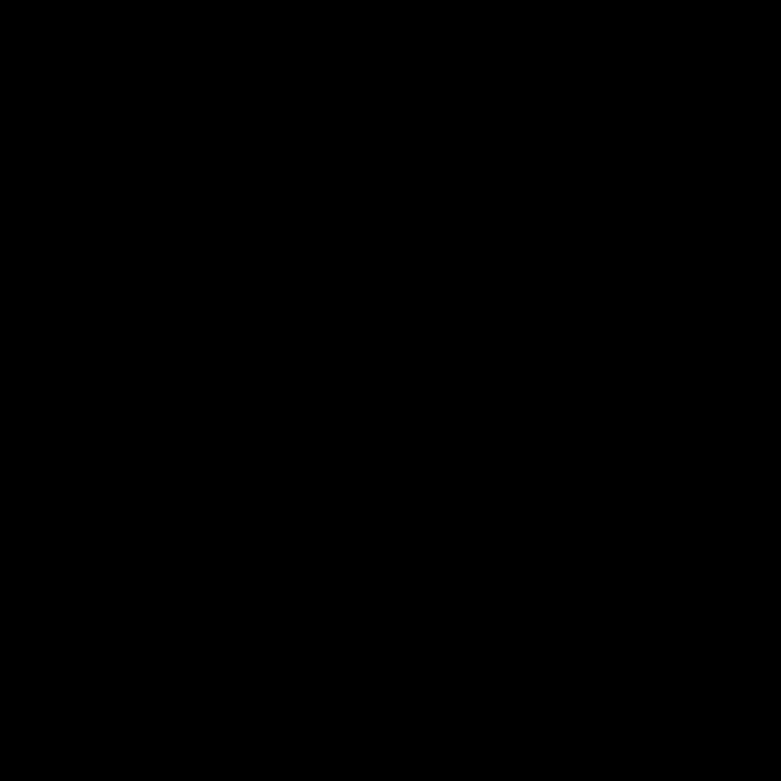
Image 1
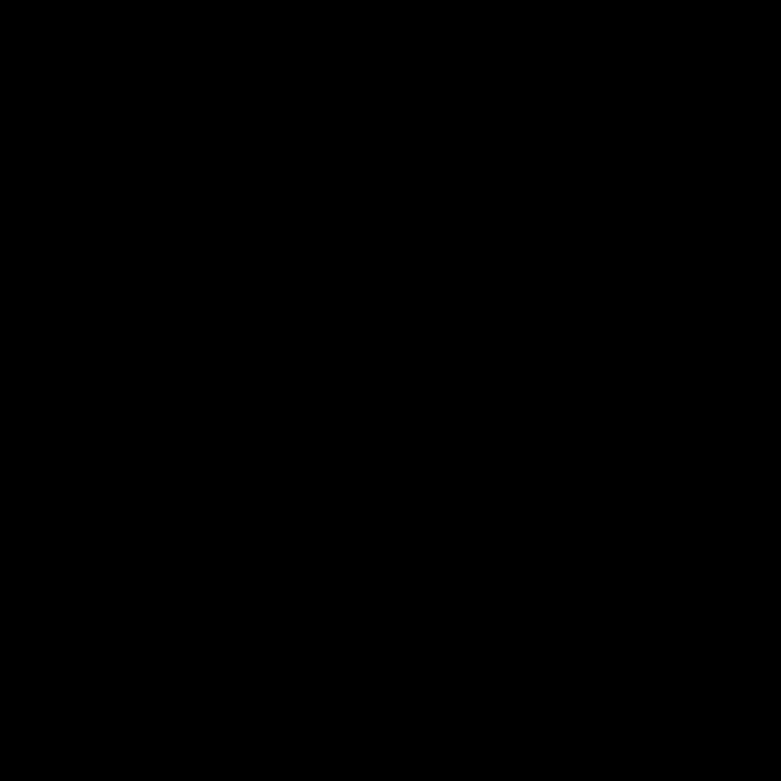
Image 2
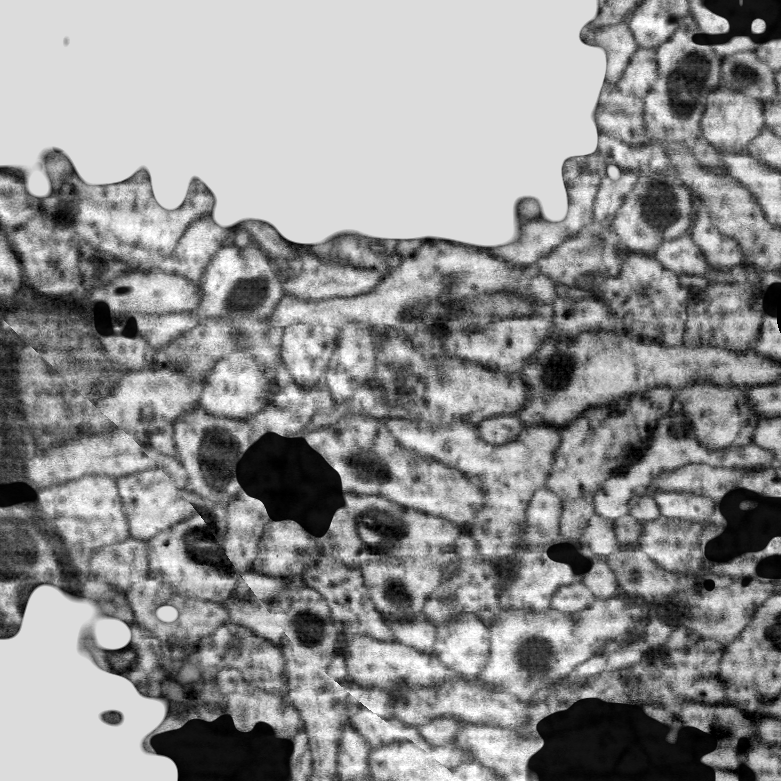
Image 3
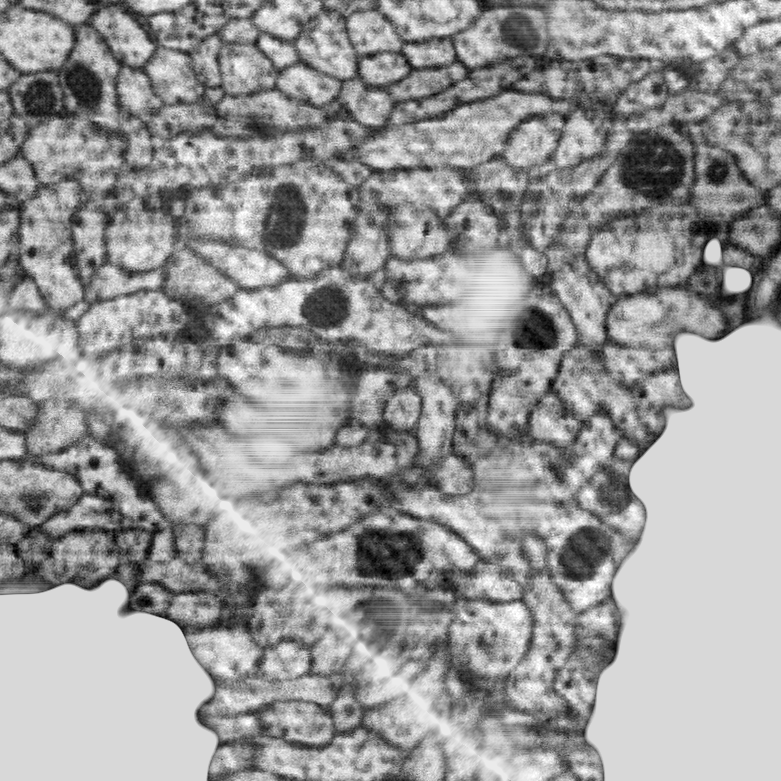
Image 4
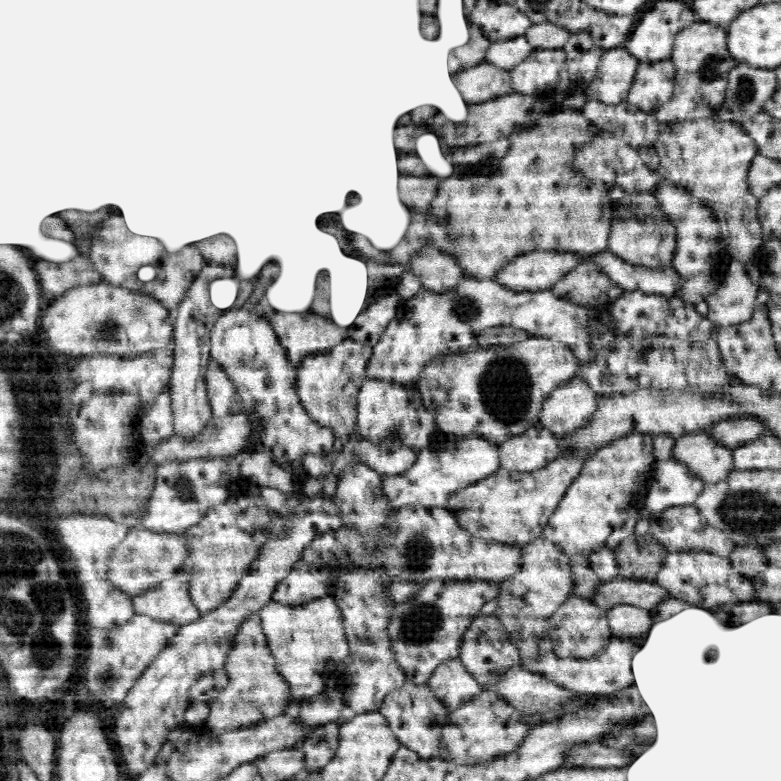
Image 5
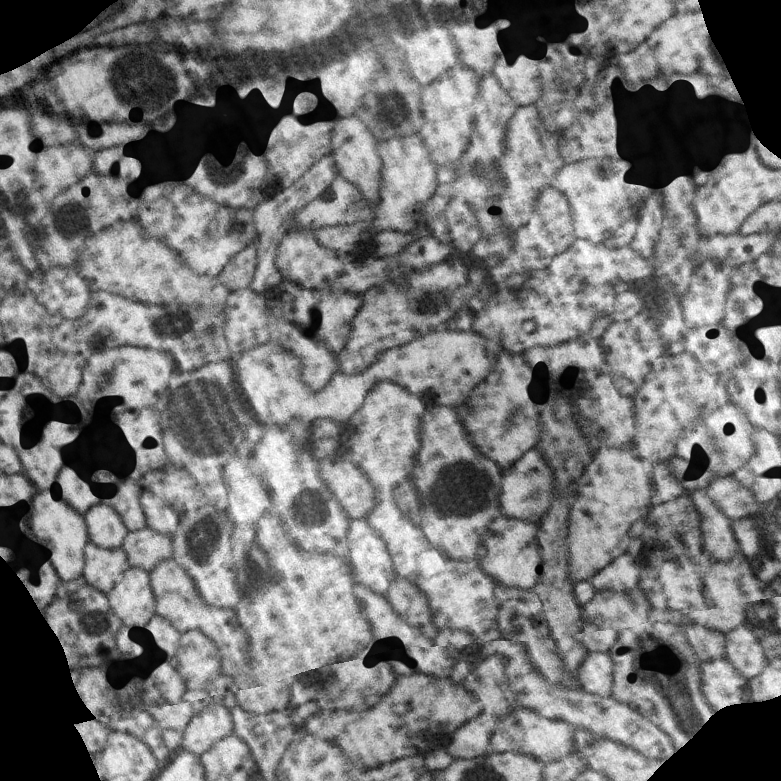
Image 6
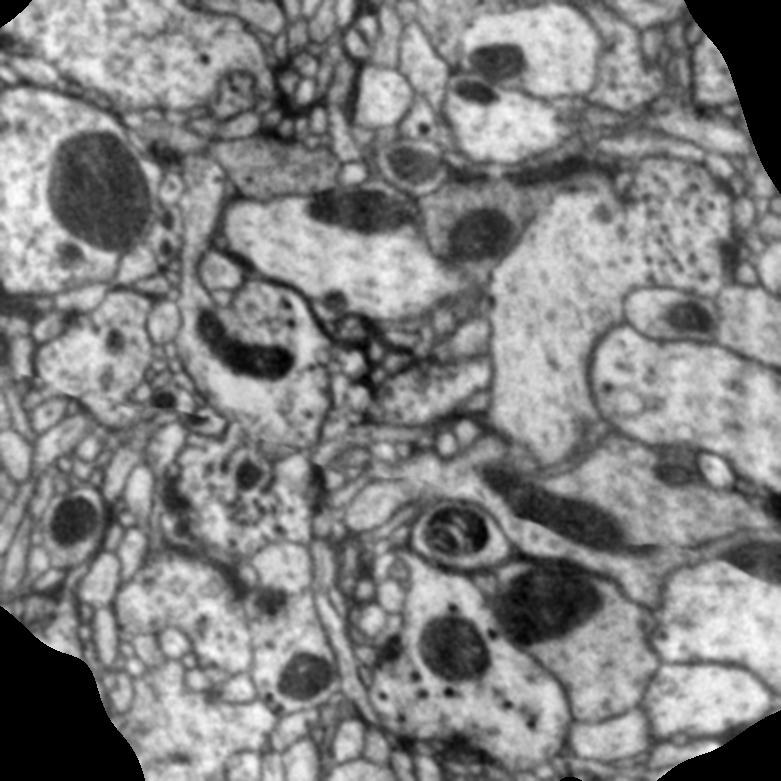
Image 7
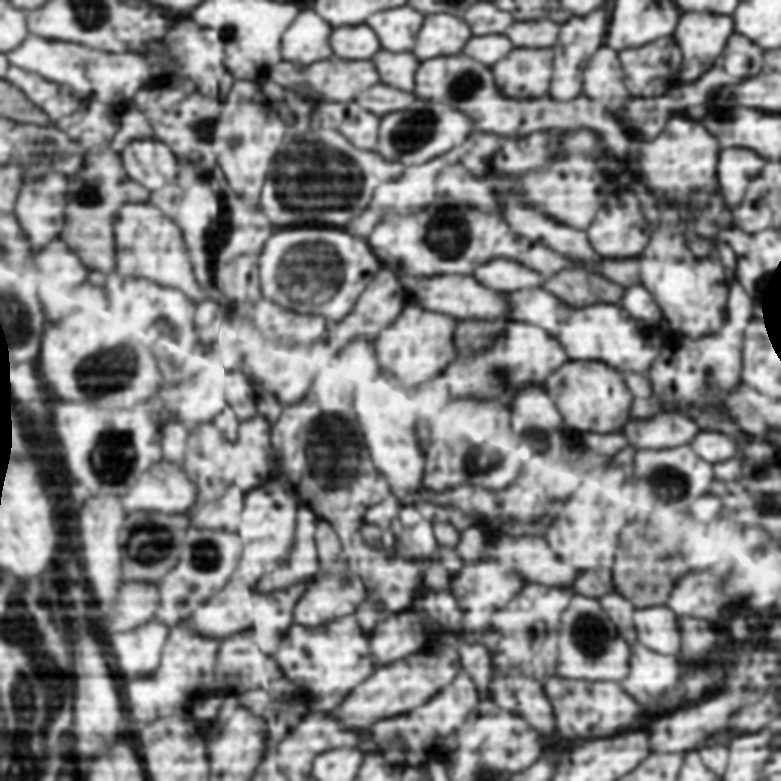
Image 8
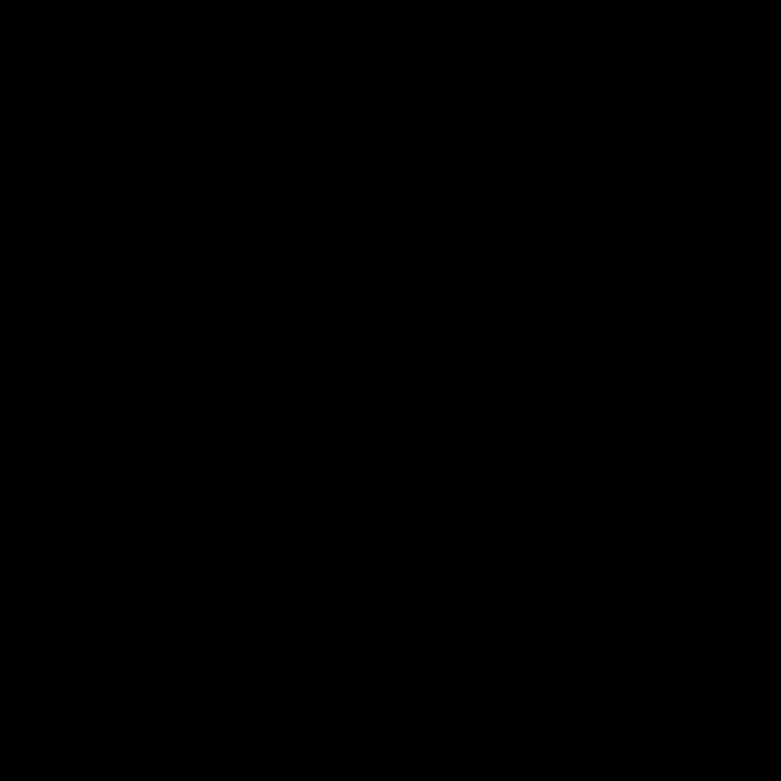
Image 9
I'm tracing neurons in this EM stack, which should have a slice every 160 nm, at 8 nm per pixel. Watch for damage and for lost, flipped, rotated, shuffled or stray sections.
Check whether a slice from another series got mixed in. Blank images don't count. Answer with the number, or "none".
7

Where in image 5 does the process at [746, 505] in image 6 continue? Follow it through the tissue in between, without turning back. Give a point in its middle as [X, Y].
[631, 622]

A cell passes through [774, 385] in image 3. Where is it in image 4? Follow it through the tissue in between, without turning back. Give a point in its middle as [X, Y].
[16, 413]

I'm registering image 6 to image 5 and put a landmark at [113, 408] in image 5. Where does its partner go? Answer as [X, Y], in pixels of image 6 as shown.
[292, 133]

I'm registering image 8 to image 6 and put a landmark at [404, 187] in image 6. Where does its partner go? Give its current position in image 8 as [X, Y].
[222, 506]

